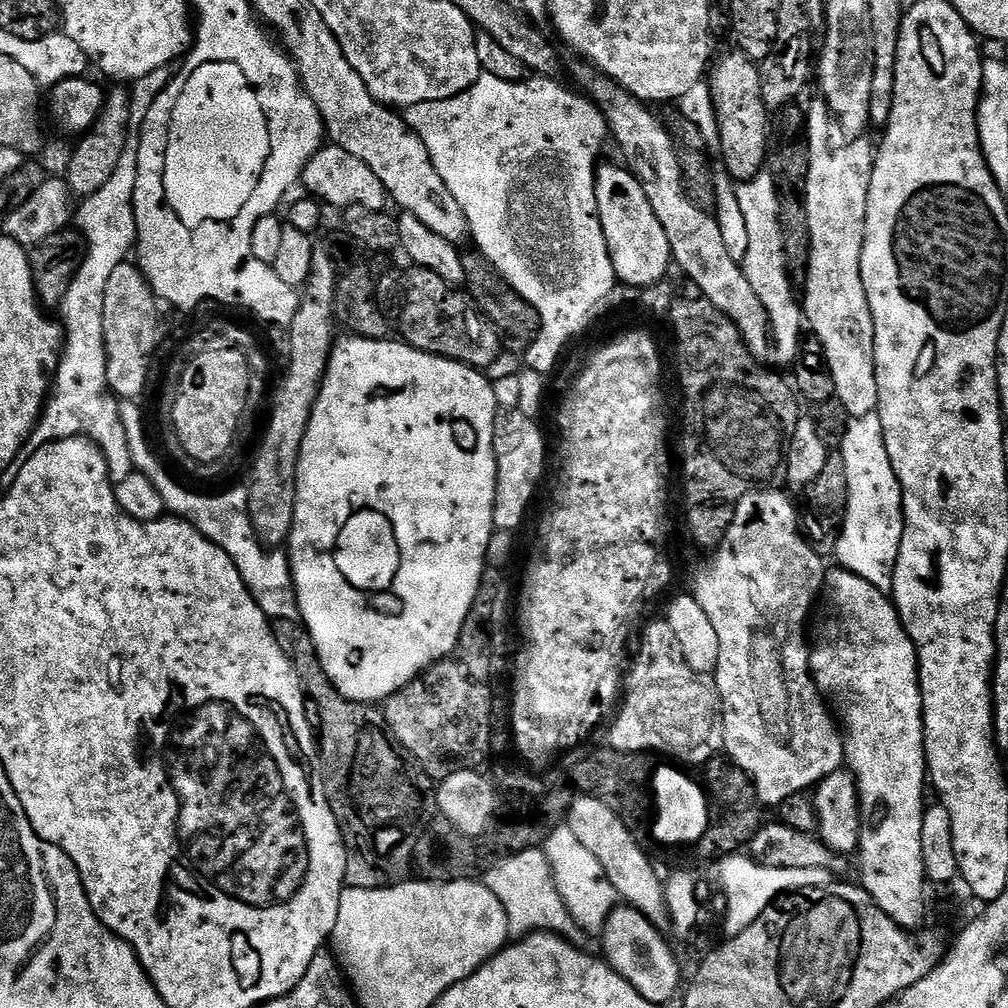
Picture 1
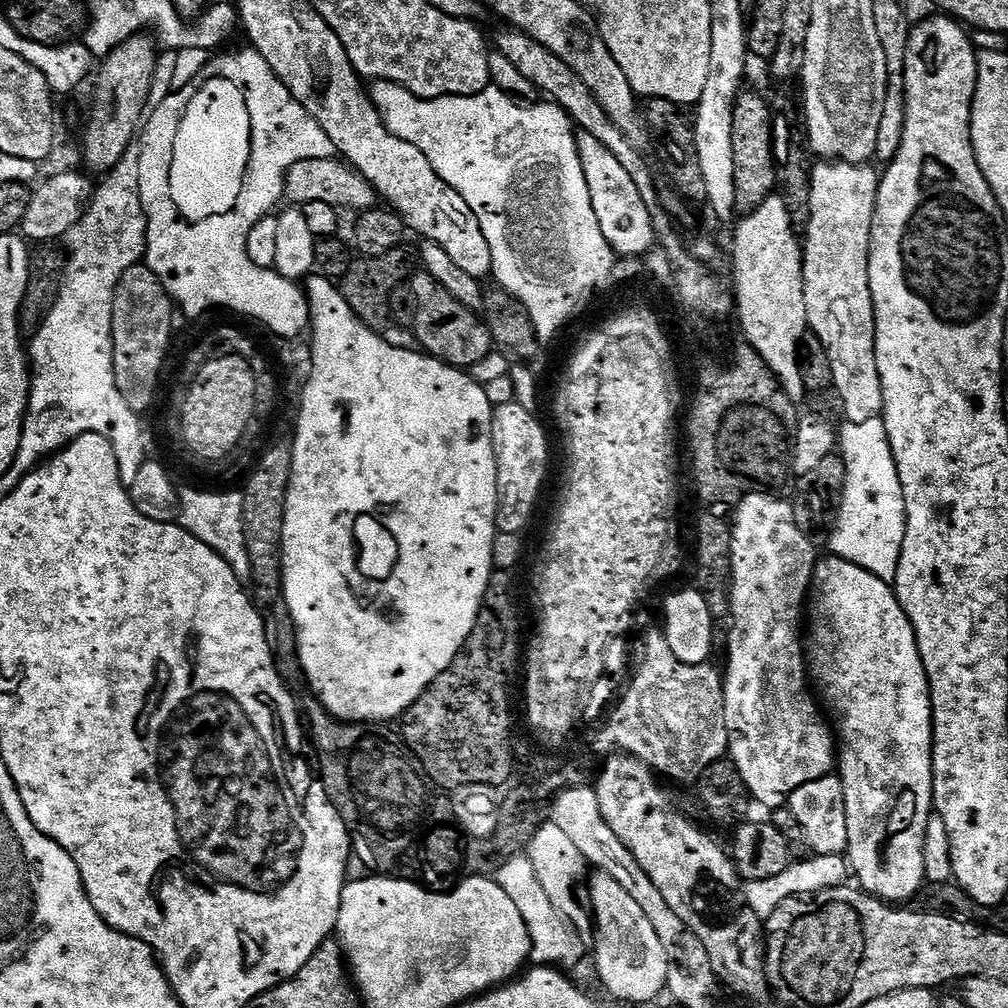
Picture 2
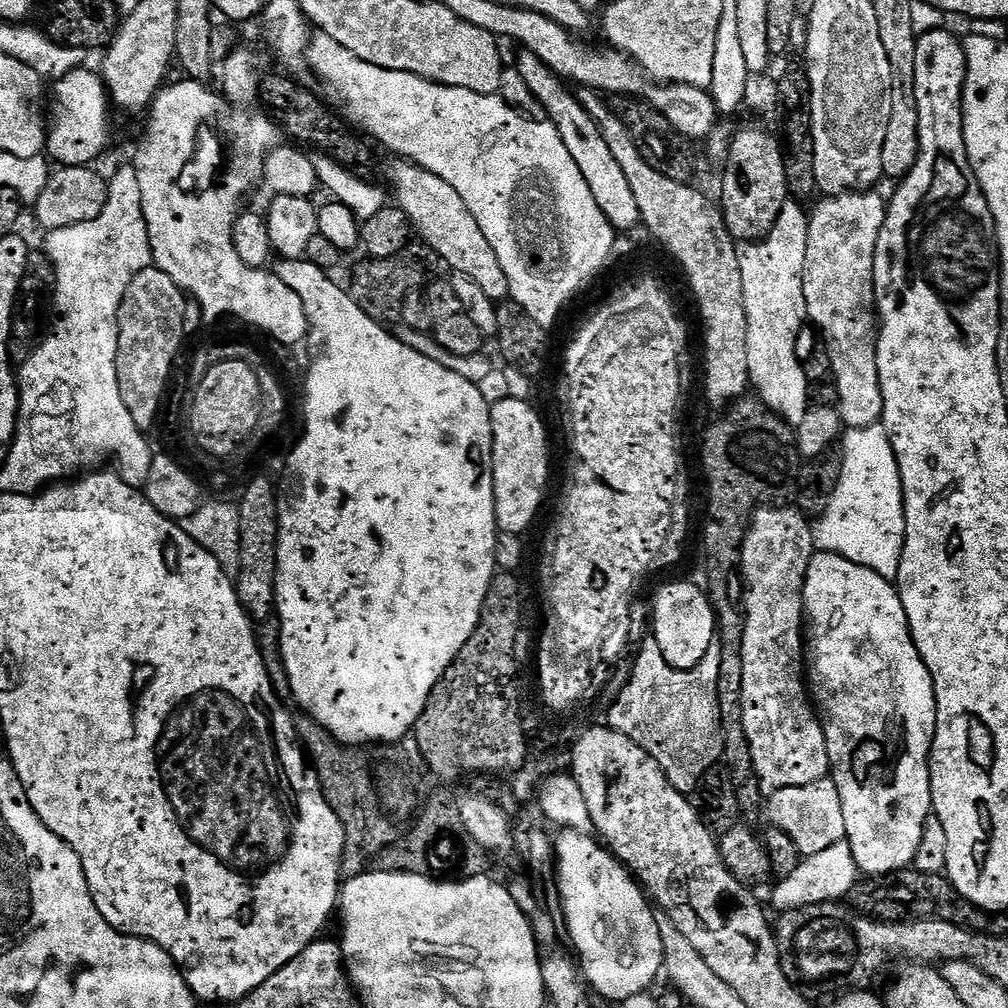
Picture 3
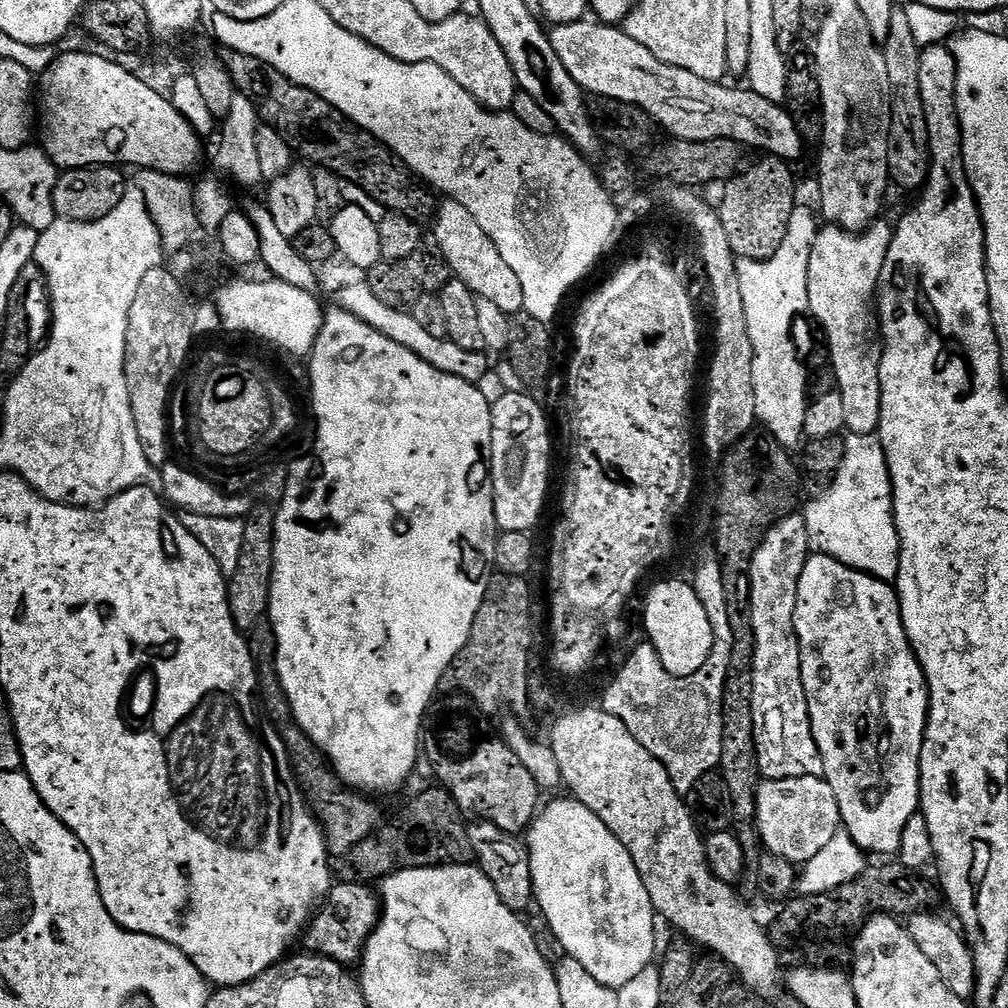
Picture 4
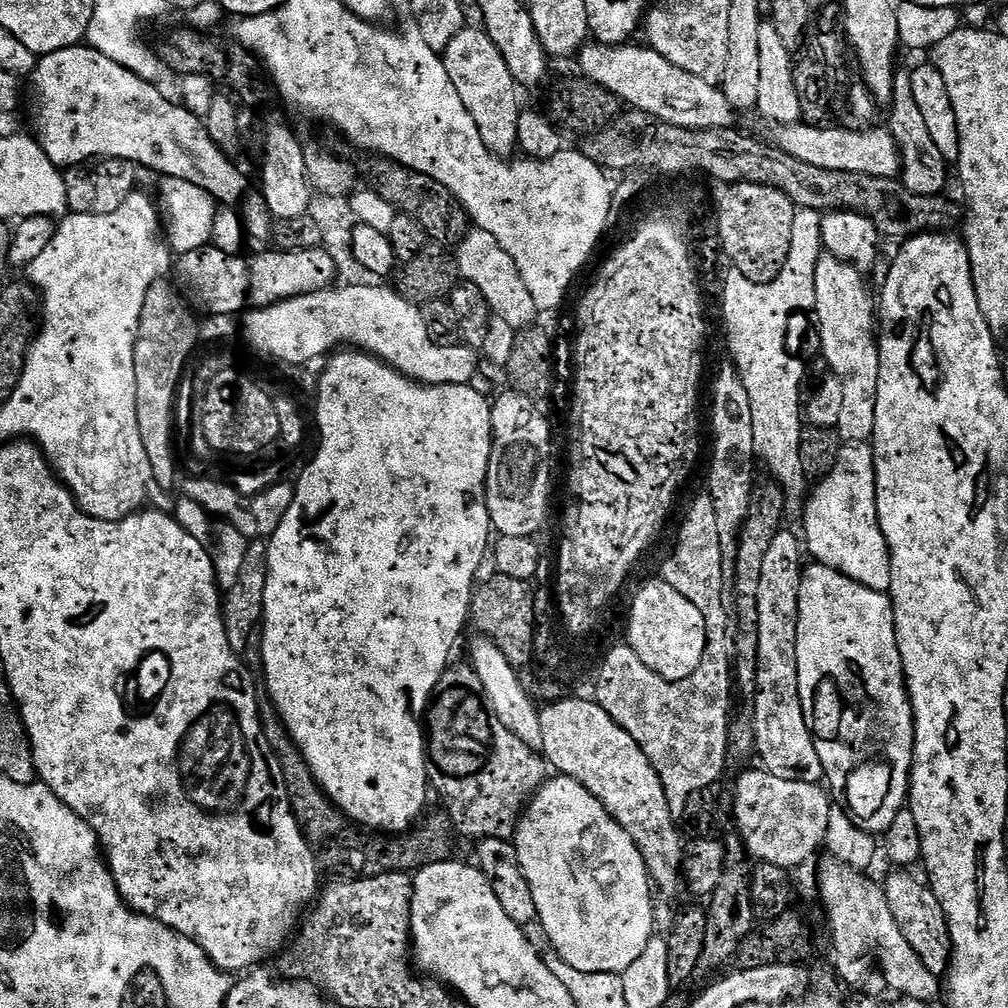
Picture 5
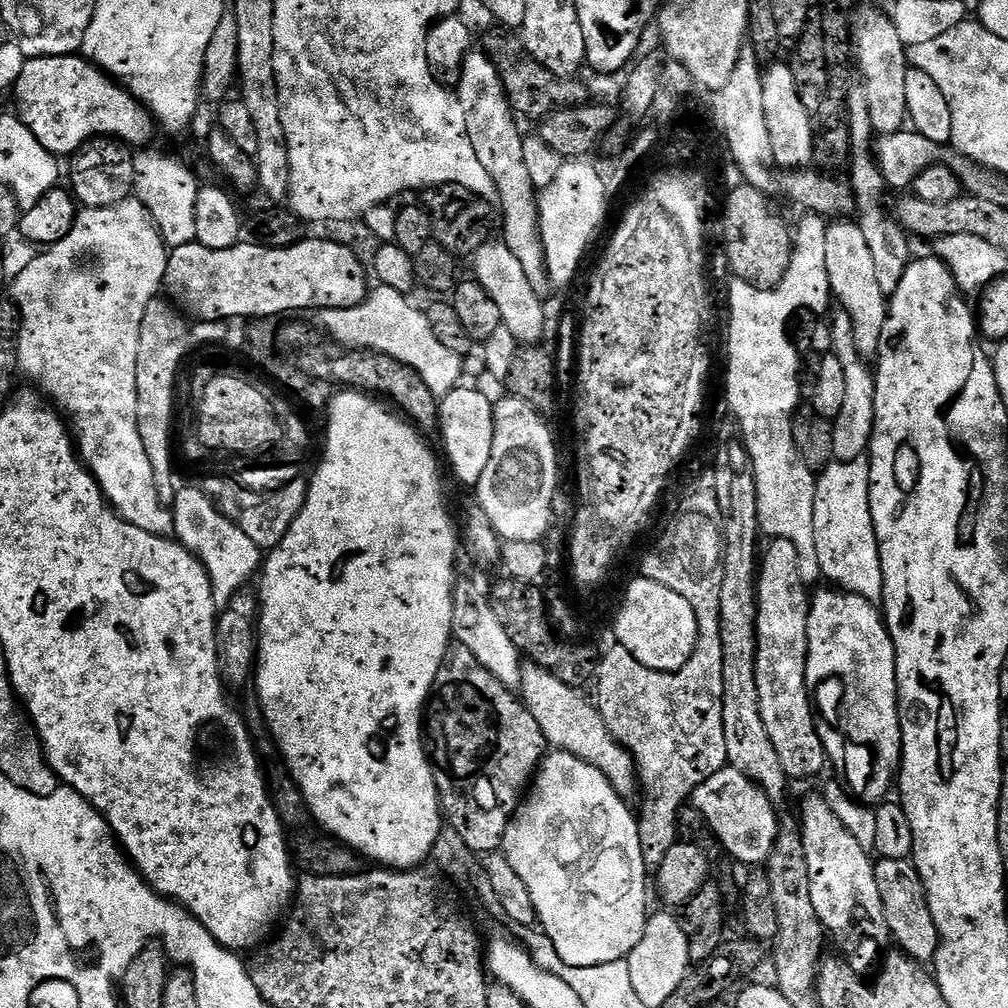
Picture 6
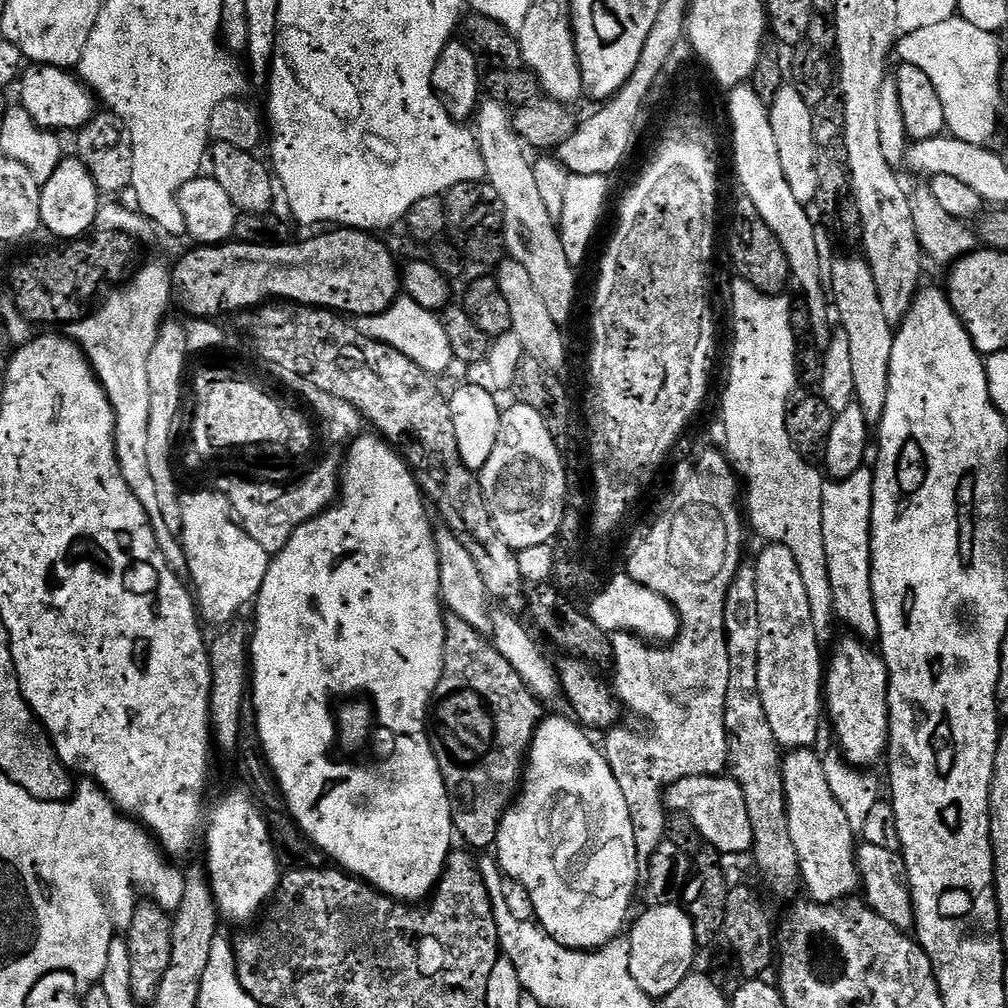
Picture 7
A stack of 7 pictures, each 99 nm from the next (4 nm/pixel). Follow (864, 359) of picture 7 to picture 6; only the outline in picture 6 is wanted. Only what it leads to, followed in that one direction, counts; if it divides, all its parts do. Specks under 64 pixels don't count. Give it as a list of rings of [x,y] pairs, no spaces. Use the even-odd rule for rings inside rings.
[[[832,222],[826,230],[826,274],[830,278],[832,295],[842,310],[850,314],[854,326],[854,342],[861,356],[872,358],[880,351],[882,326],[886,326],[889,297],[885,296],[874,271],[874,257],[866,234],[862,234],[859,223]]]

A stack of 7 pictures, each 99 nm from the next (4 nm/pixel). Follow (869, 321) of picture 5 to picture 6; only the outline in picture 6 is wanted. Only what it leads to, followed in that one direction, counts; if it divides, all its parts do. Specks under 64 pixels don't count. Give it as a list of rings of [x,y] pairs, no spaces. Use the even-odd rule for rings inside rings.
[[[843,310],[837,311],[832,320],[832,346],[845,370],[846,398],[843,399],[842,410],[832,420],[834,430],[834,457],[837,461],[859,460],[868,451],[868,444],[872,440],[872,427],[874,426],[874,394],[876,393],[876,377],[869,361],[861,356],[858,346],[854,342],[854,326],[850,314]]]

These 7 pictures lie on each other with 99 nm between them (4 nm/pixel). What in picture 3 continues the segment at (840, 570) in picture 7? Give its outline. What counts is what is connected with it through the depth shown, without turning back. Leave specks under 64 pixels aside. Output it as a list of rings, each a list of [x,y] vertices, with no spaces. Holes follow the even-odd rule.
[[[883,423],[850,428],[843,433],[842,474],[834,494],[823,505],[820,521],[812,524],[812,543],[819,551],[833,552],[882,578],[895,581],[904,549],[906,518],[900,467]]]

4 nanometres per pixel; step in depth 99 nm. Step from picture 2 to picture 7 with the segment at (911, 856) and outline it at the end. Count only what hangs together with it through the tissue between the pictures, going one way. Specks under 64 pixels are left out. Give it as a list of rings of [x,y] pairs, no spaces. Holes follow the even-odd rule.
[[[845,635],[845,640],[840,640],[832,648],[832,657],[827,657],[826,671],[824,674],[824,688],[822,691],[822,699],[826,709],[826,716],[832,719],[832,728],[836,731],[836,740],[840,743],[843,759],[847,760],[849,764],[864,770],[869,766],[868,764],[876,764],[885,759],[888,750],[888,668],[884,664],[884,658],[880,655],[875,647],[869,646],[865,641],[857,638],[855,635]]]

